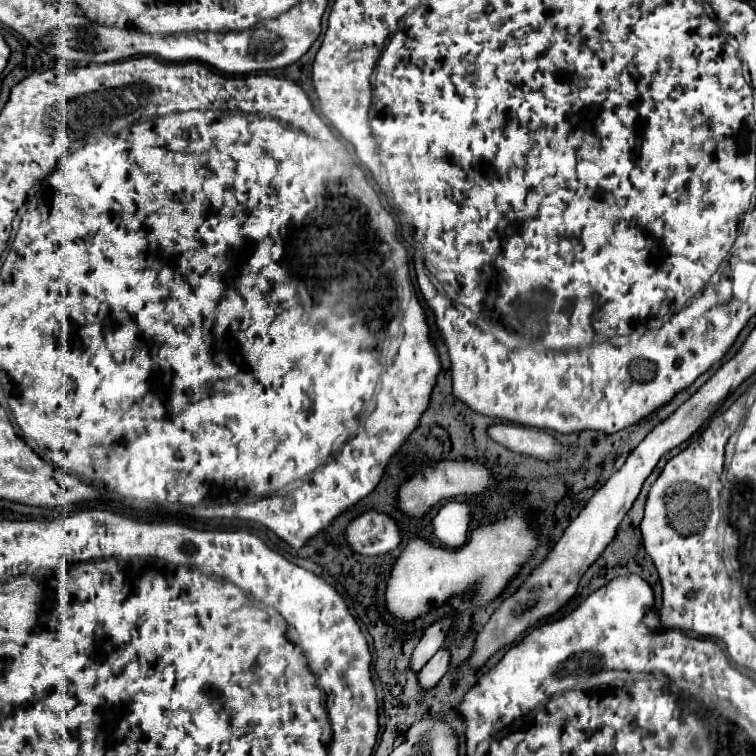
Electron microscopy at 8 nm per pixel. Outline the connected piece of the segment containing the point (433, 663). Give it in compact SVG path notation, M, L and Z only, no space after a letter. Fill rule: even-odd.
M441 647L441 649L429 659L429 663L419 671L419 681L421 681L421 685L423 685L425 689L437 685L439 679L441 679L441 677L447 673L447 669L449 669L449 661L451 661L451 653L449 653L445 647Z

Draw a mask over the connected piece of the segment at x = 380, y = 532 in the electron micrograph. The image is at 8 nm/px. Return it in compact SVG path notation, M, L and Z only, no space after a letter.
M367 511L347 527L345 539L361 555L383 555L399 547L401 531L399 523L387 513Z

